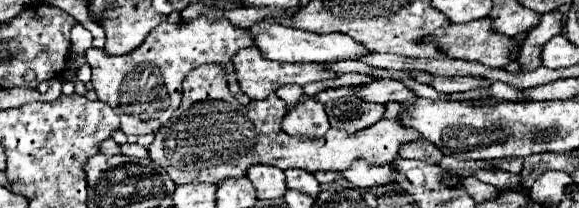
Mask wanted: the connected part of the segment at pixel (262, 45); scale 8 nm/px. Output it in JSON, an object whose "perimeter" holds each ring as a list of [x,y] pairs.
{"perimeter":[[[257,22],[251,26],[257,48],[269,60],[277,62],[339,62],[339,60],[361,60],[371,52],[345,34],[313,34],[297,28],[287,28],[271,22]]]}

